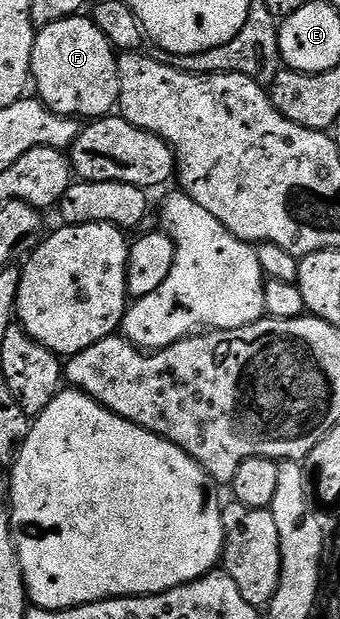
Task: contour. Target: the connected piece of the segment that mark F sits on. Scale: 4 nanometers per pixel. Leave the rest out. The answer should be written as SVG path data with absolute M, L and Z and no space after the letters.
M83 17L57 20L36 33L31 82L39 101L53 112L76 120L94 120L110 115L119 105L119 59L105 32L90 17Z

